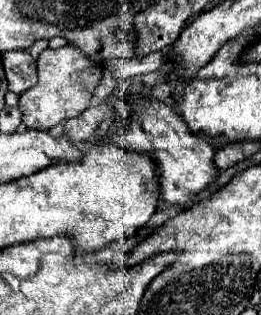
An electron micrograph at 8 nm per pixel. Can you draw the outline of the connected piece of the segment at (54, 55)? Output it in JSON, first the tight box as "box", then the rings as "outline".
{"box":[18,45,102,131],"outline":[[[66,45],[60,49],[46,49],[36,61],[36,65],[38,65],[38,83],[36,87],[24,91],[18,103],[22,111],[22,123],[26,127],[48,131],[60,121],[72,119],[80,115],[84,109],[88,109],[94,97],[94,89],[102,81],[102,69],[98,63],[88,61],[88,57],[84,57],[84,53],[80,53],[78,47]]]}

